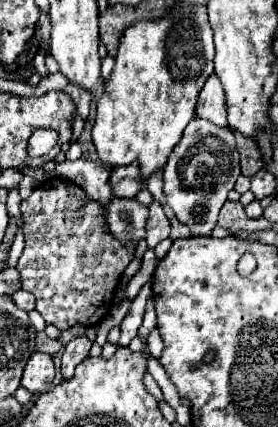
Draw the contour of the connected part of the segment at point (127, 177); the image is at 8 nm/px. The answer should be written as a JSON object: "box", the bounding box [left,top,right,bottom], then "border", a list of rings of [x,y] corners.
{"box":[109,163,145,197],"border":[[[131,163],[131,165],[113,167],[109,185],[117,197],[135,197],[137,191],[145,187],[145,181],[139,177],[139,165]]]}

